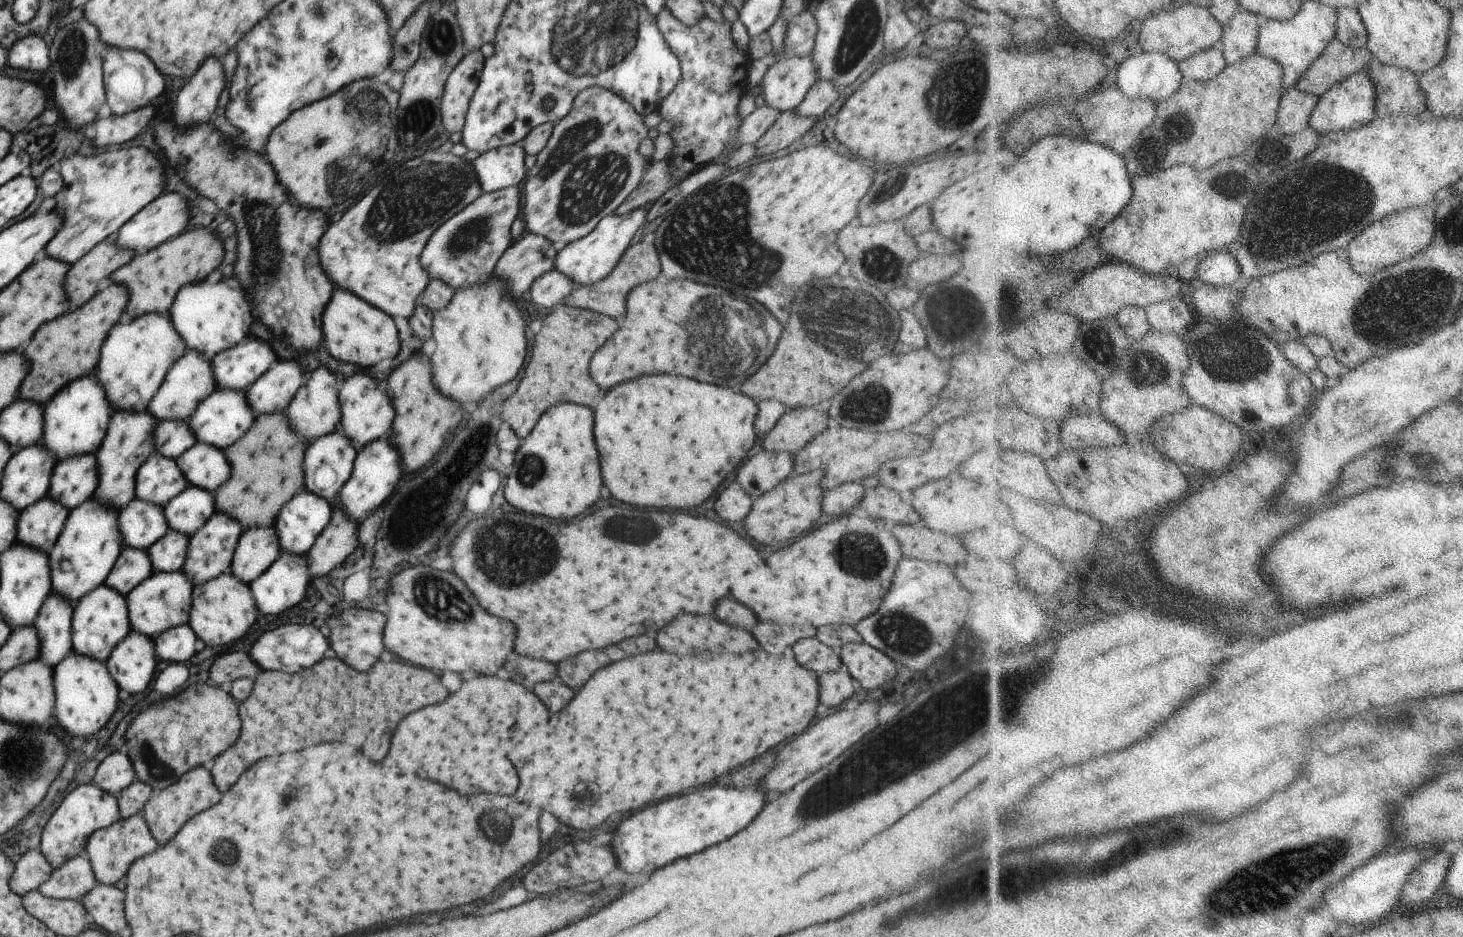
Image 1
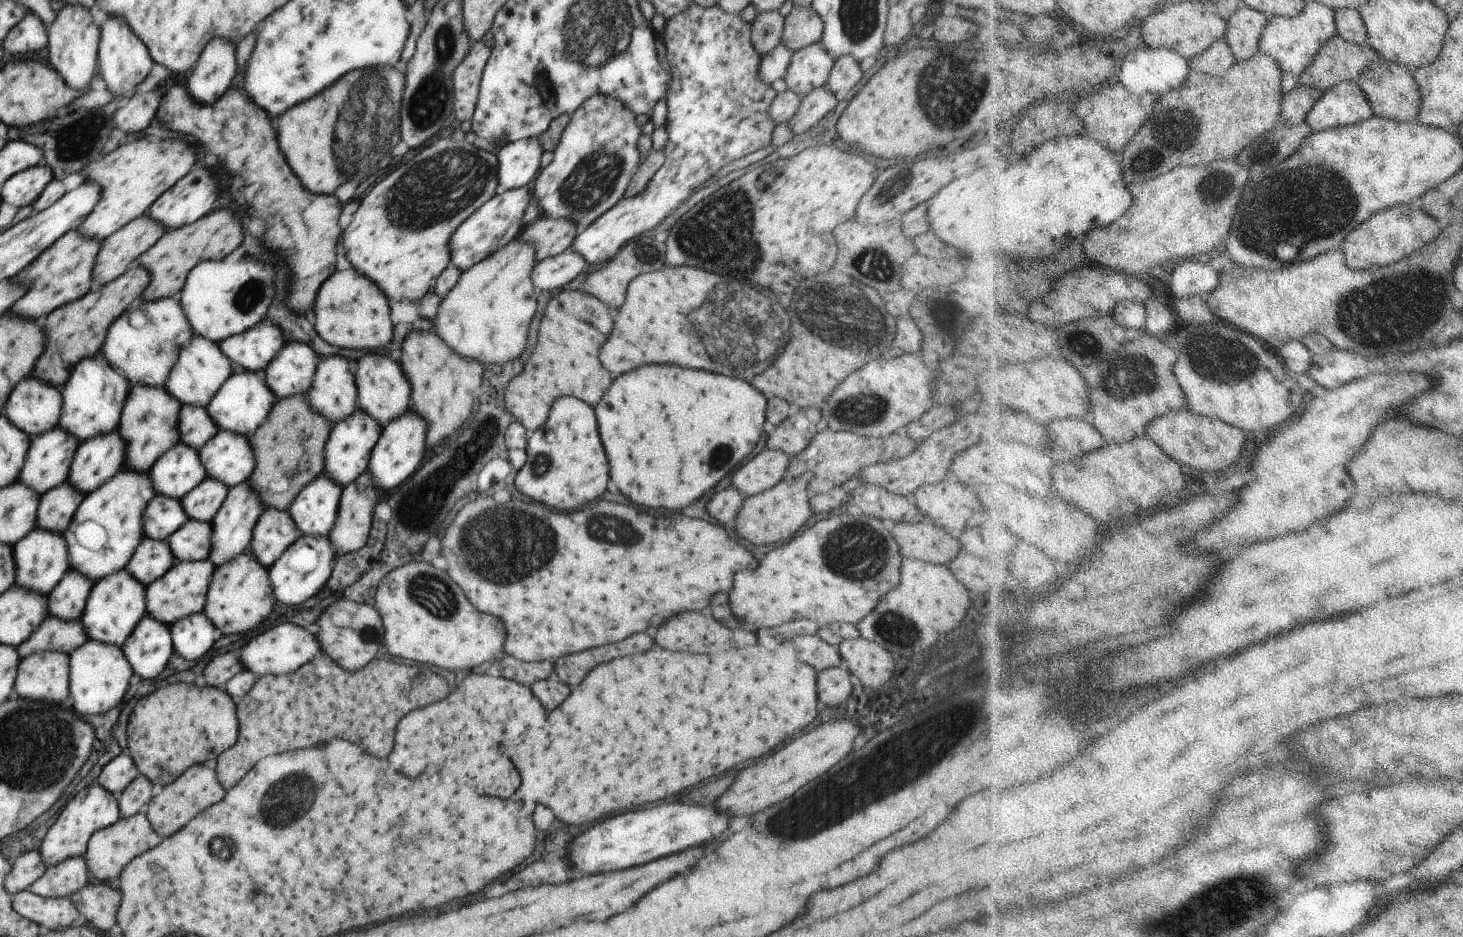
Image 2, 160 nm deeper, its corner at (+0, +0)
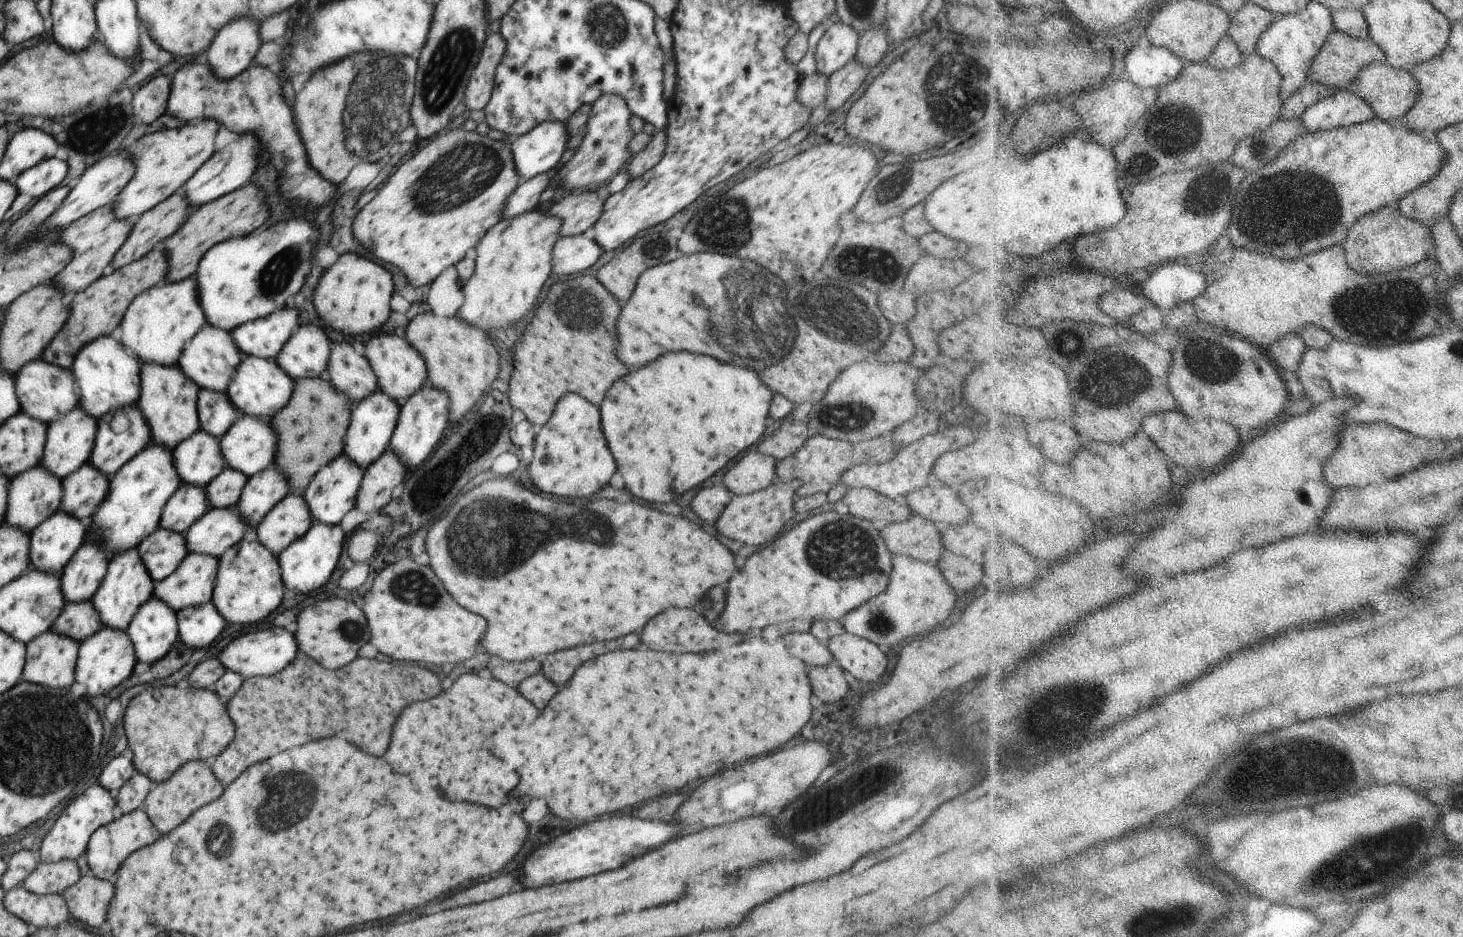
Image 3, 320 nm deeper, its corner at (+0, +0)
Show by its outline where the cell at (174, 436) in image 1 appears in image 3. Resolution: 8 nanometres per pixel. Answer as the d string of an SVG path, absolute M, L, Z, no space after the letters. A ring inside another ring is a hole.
M202 389L197 403L200 429L219 439L242 416L226 392Z

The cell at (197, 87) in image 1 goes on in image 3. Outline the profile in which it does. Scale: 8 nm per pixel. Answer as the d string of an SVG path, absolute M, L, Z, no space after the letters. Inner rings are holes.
M240 18L240 20L226 24L216 34L214 42L211 42L206 50L206 60L219 79L228 80L246 70L254 62L254 55L258 52L261 44L258 22L252 18Z

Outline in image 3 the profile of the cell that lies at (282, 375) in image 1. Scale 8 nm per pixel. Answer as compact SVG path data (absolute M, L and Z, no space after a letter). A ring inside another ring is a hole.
M300 323L274 360L295 381L325 376L331 348L322 328Z

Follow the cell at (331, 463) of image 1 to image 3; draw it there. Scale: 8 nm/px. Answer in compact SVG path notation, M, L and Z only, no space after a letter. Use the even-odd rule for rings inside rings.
M380 389L358 401L352 411L343 453L346 453L356 464L366 470L369 464L378 459L389 446L394 429L397 427L400 411L399 404Z

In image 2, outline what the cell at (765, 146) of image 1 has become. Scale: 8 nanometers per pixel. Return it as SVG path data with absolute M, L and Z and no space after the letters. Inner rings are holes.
M824 85L811 90L802 100L798 112L790 120L796 135L806 132L811 126L816 126L840 101Z

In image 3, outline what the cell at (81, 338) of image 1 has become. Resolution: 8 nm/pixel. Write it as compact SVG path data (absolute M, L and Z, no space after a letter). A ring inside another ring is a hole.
M158 246L137 261L102 275L88 288L72 295L69 298L71 313L64 326L44 349L42 359L49 363L56 363L65 369L71 369L77 352L85 344L96 340L99 336L110 334L119 326L130 303L146 289L162 284L168 271L169 258L164 252L164 248Z

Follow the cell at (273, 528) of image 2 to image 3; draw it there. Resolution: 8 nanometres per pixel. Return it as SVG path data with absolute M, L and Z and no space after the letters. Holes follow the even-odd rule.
M290 492L256 526L257 540L278 556L313 523L303 495Z

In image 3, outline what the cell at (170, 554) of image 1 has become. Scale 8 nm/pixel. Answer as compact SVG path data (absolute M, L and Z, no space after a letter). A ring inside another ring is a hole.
M234 507L210 508L184 533L187 549L220 558L222 553L244 540L253 526L245 523Z

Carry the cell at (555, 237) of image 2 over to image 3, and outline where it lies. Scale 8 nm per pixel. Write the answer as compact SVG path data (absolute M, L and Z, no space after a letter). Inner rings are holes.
M580 191L566 193L548 205L549 215L559 216L563 220L561 236L576 236L584 233L600 218L606 198L600 199L598 191Z

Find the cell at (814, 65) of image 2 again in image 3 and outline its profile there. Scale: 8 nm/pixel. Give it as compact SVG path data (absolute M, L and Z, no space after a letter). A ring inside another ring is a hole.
M840 21L832 24L820 38L816 50L817 68L814 73L830 76L855 58L859 32Z

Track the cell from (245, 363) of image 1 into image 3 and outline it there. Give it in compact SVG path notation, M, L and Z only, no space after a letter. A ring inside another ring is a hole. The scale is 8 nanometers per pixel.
M281 308L271 315L241 324L230 331L245 355L274 360L301 319L296 308Z

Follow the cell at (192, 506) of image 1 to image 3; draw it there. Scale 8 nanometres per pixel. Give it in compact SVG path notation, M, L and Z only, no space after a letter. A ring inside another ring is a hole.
M226 468L208 486L205 486L210 508L236 506L248 477L239 470Z

